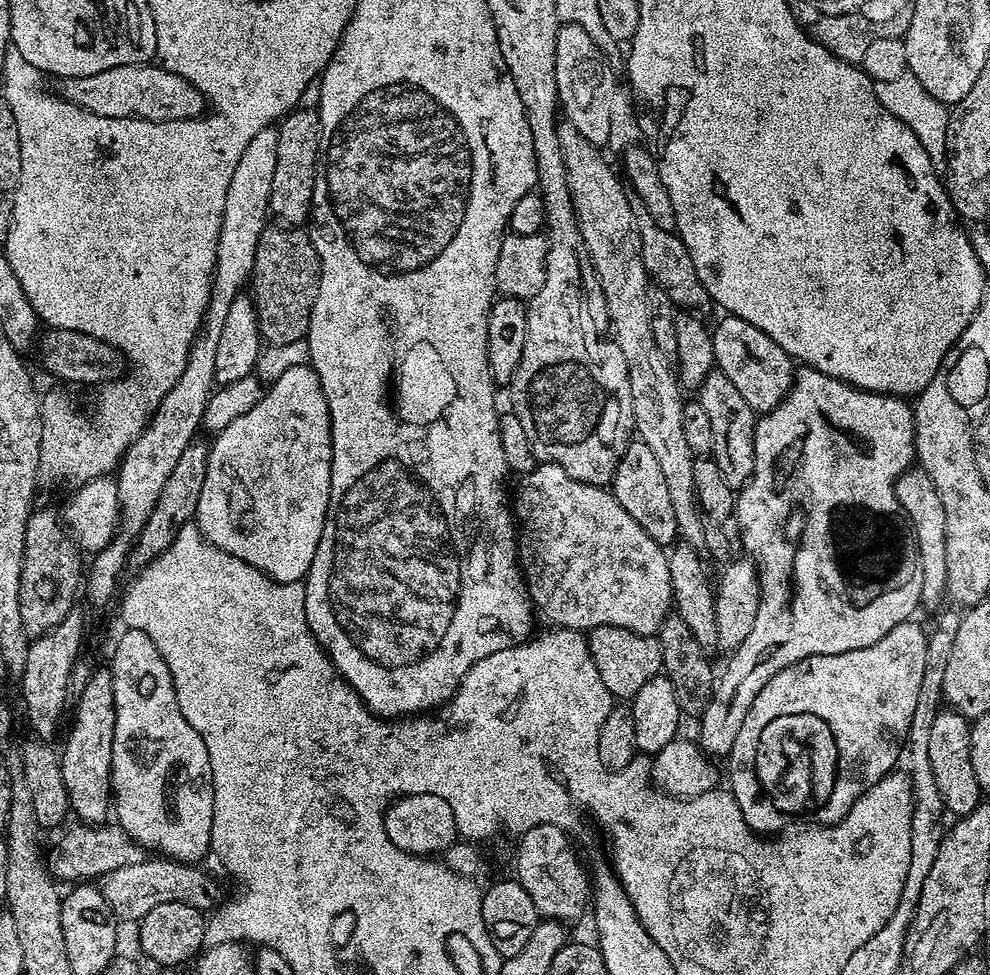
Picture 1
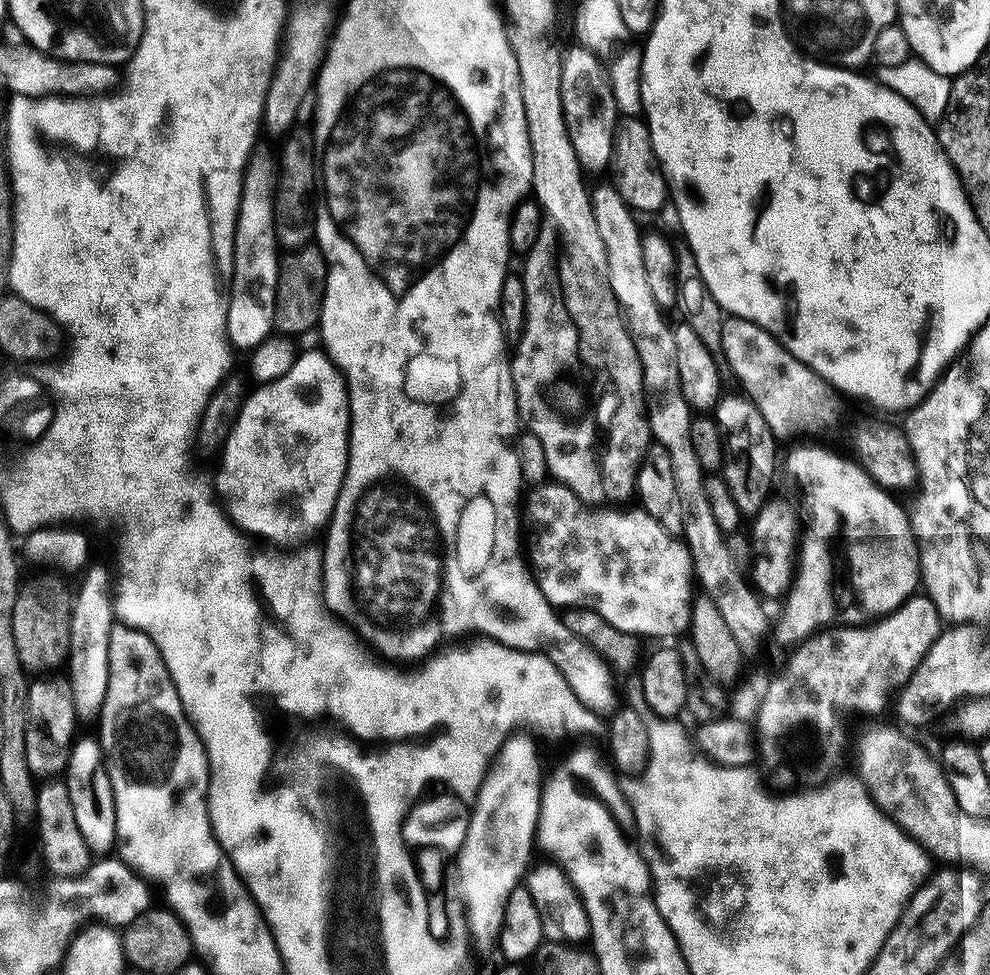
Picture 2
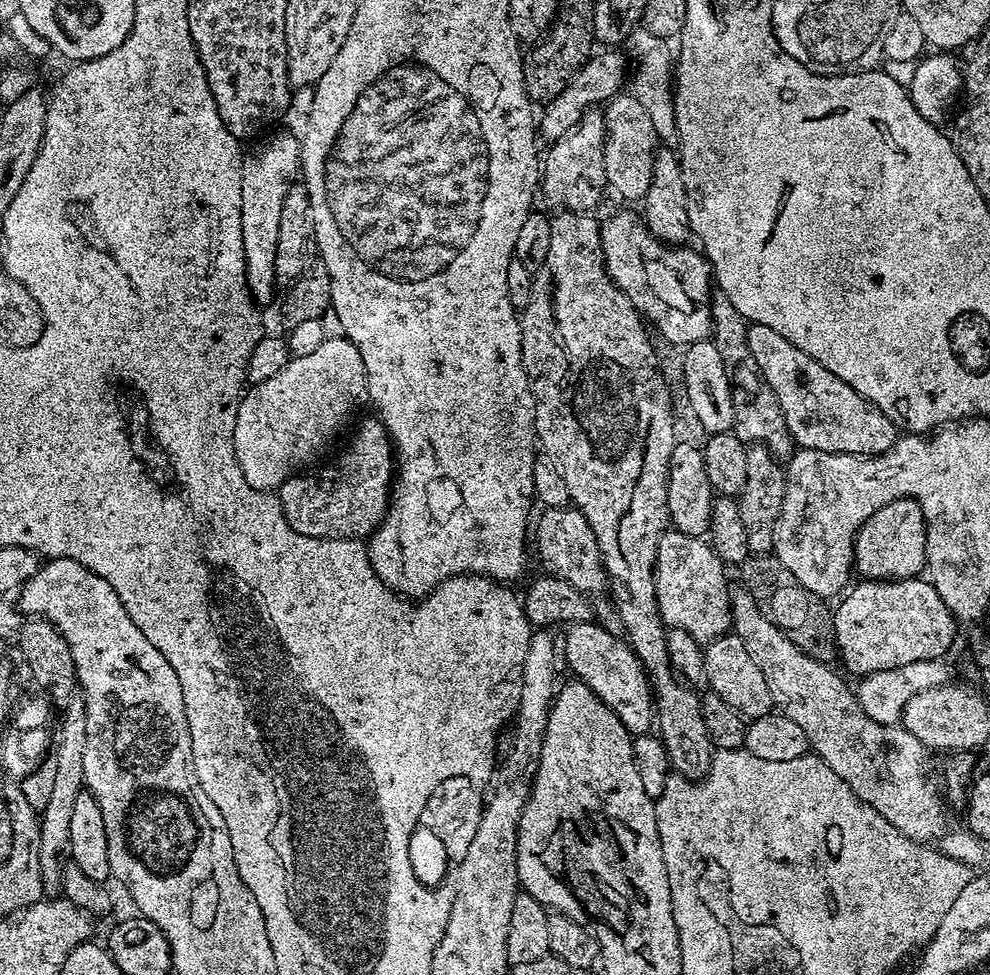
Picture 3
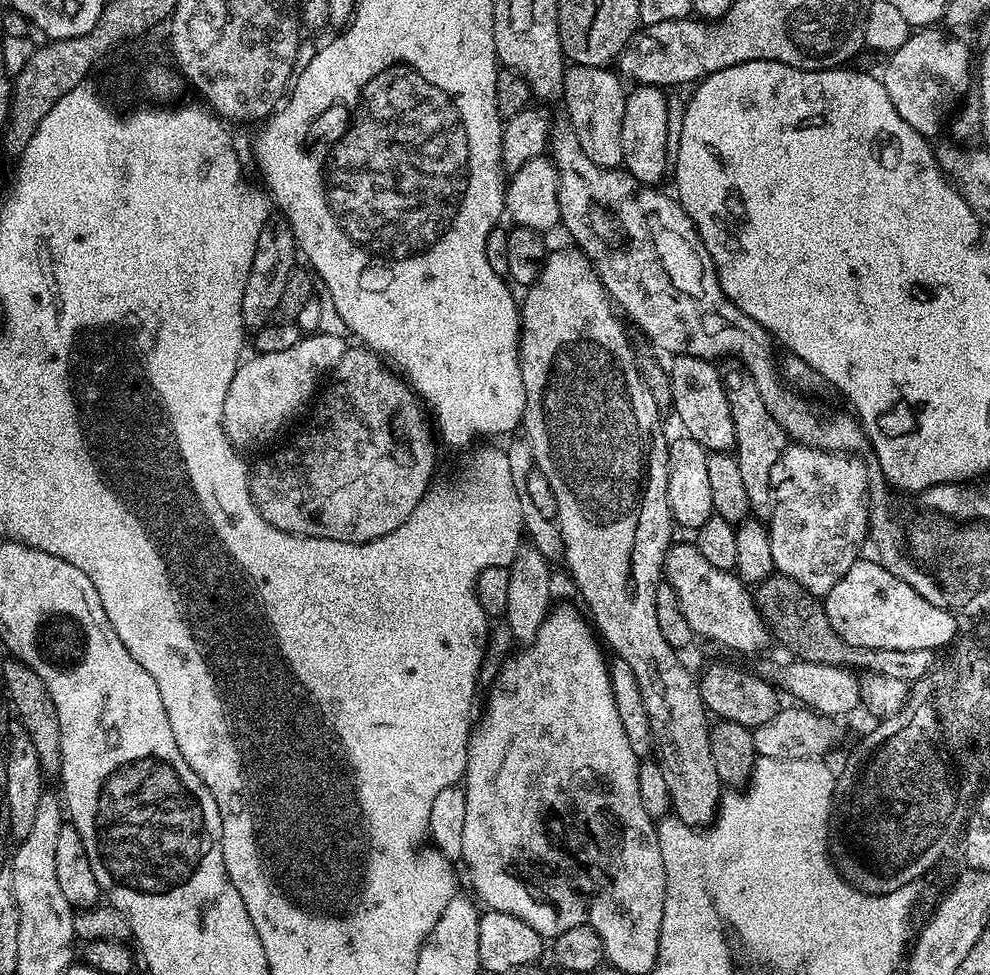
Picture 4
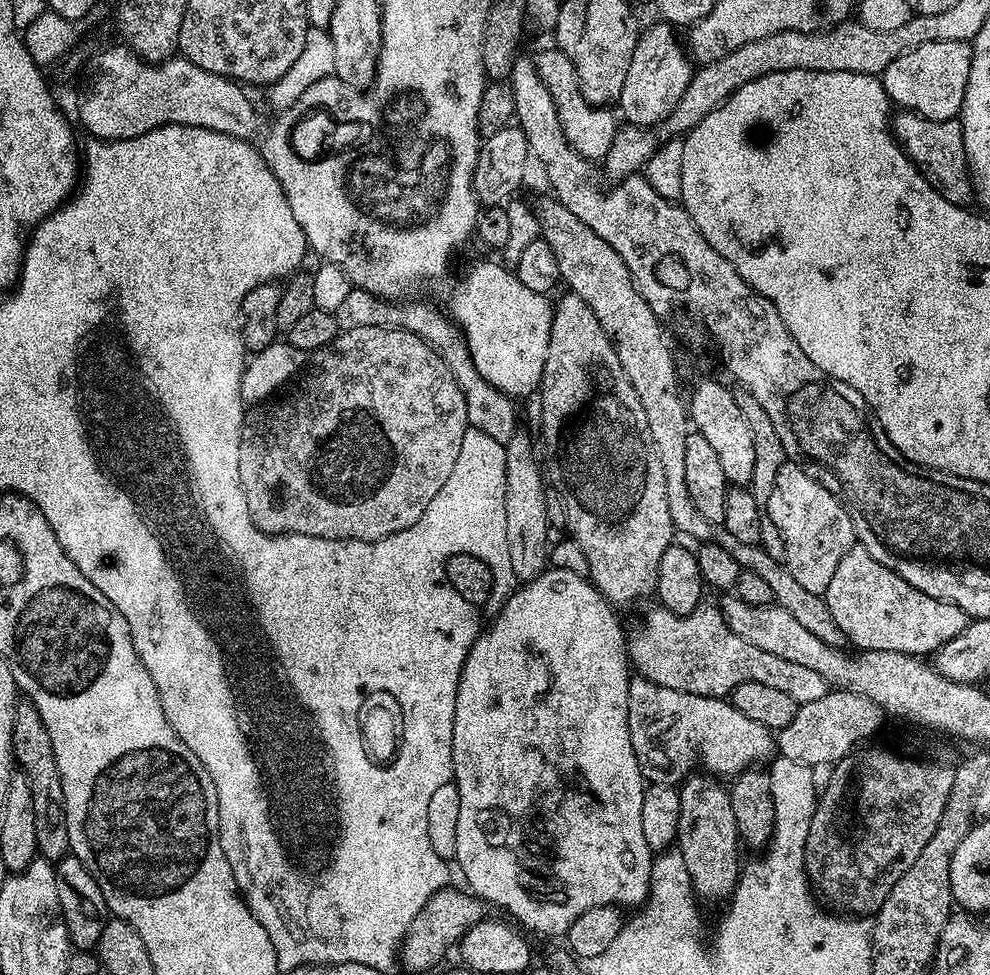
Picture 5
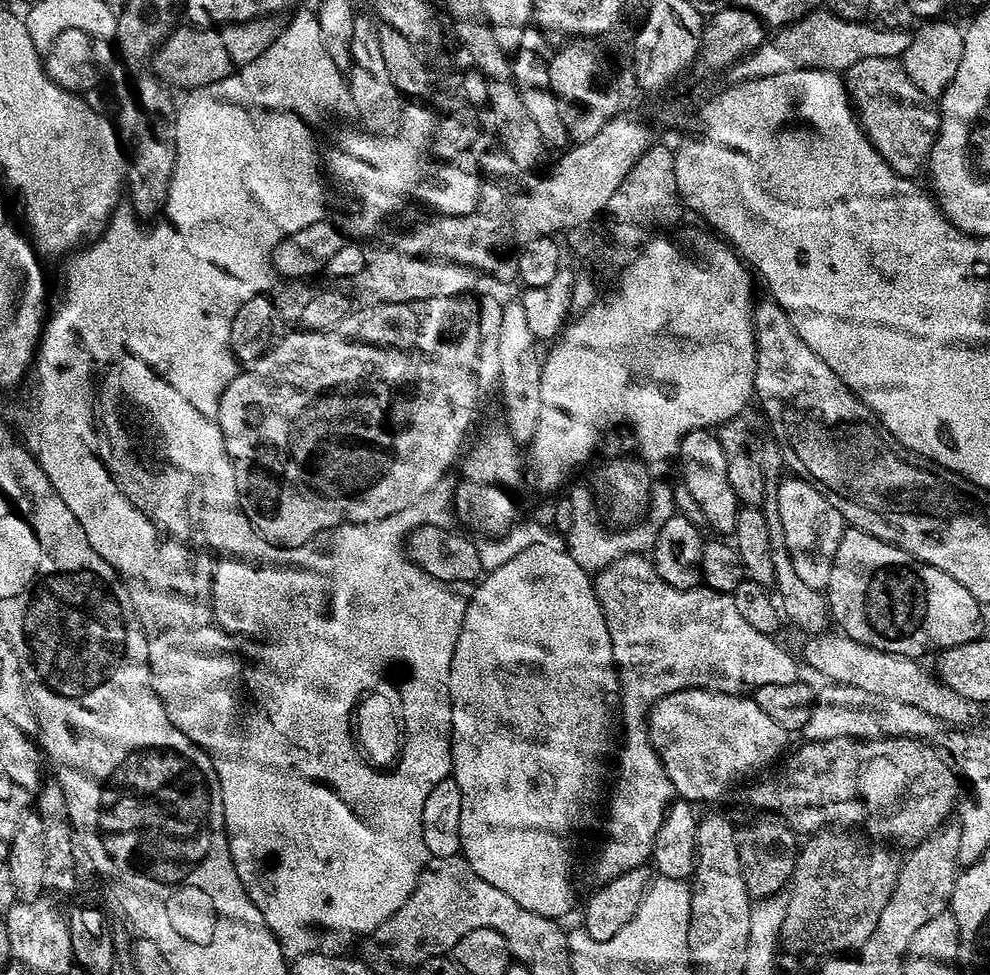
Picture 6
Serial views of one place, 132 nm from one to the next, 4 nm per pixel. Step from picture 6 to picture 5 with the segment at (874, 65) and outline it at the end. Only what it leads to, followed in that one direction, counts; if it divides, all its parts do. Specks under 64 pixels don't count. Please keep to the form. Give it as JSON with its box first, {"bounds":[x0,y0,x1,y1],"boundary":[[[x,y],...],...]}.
{"bounds":[892,110,974,206],"boundary":[[[907,110],[899,113],[900,117],[892,120],[892,130],[896,141],[911,160],[916,163],[920,173],[946,198],[961,206],[971,205],[974,200],[974,180],[968,167],[968,155],[964,149],[964,131],[960,129],[959,119],[927,120],[916,112]]]}

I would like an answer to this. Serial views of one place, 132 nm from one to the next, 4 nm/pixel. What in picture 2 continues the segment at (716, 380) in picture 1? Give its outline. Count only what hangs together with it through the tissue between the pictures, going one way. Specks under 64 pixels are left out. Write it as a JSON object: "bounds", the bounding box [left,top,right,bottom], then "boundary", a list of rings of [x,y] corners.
{"bounds":[714,394,778,520],"boundary":[[[742,394],[721,397],[714,408],[714,419],[720,430],[723,451],[727,456],[722,465],[722,477],[741,517],[752,520],[770,494],[768,488],[770,478],[774,474],[775,446],[777,447],[778,441],[761,411],[754,406],[752,400]]]}

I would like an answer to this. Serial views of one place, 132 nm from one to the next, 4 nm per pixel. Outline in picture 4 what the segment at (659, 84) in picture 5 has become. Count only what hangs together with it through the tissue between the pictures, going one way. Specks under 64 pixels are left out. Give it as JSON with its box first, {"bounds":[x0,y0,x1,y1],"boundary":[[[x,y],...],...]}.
{"bounds":[622,84,670,186],"boundary":[[[636,84],[624,97],[622,114],[622,165],[623,171],[629,172],[642,186],[656,186],[661,182],[664,171],[670,168],[670,140],[668,144],[668,100],[664,97],[665,89],[655,84]]]}

